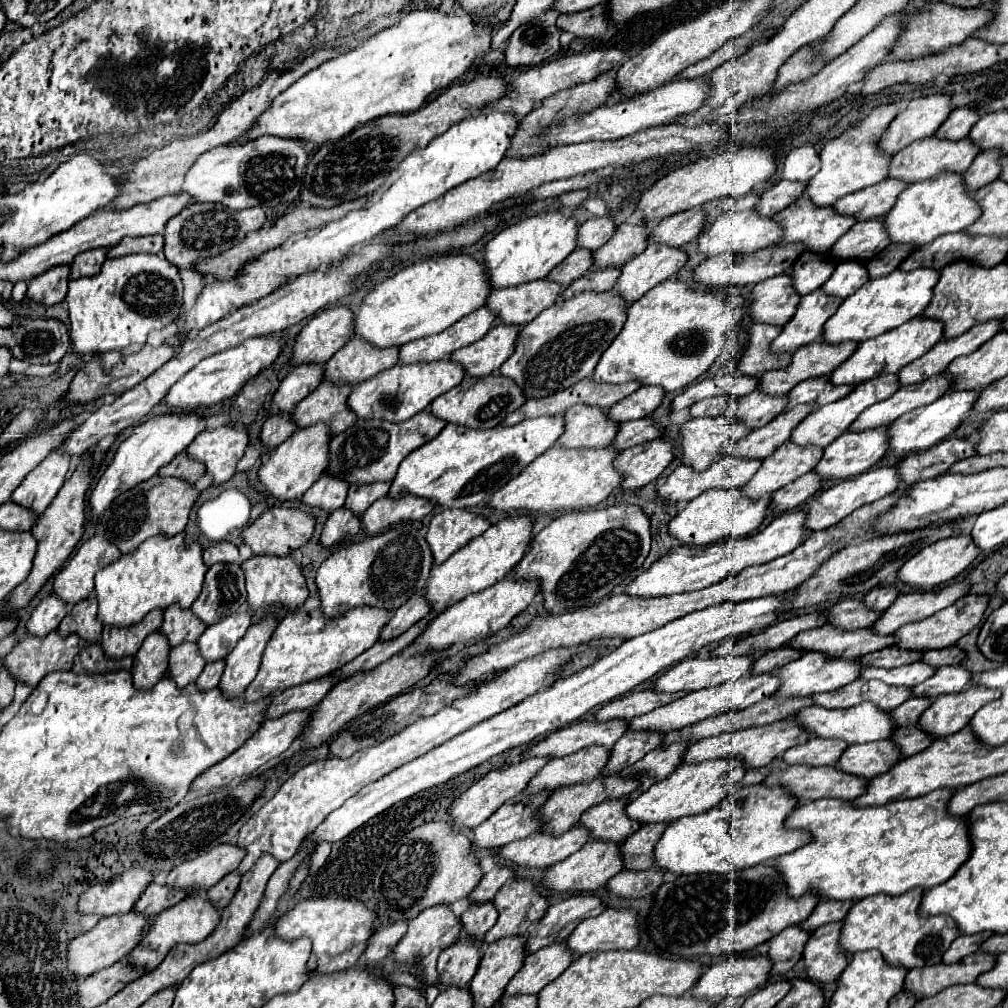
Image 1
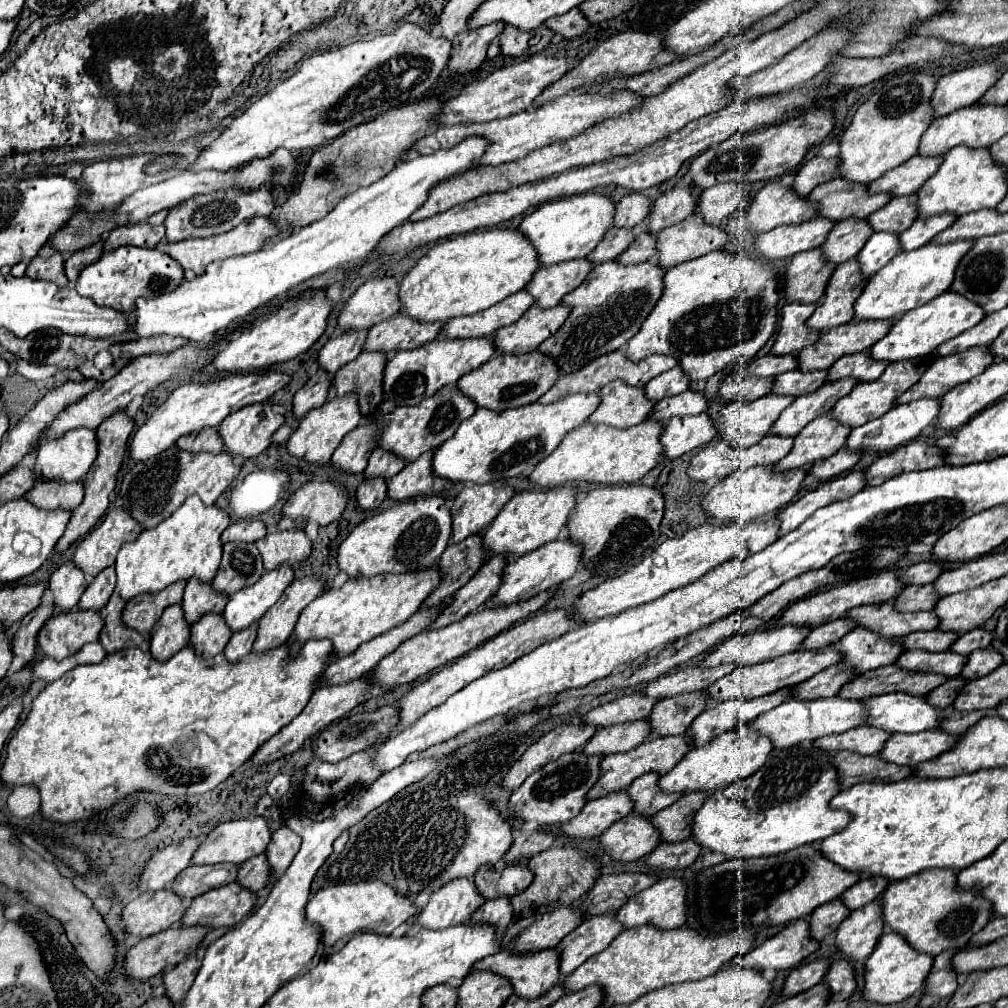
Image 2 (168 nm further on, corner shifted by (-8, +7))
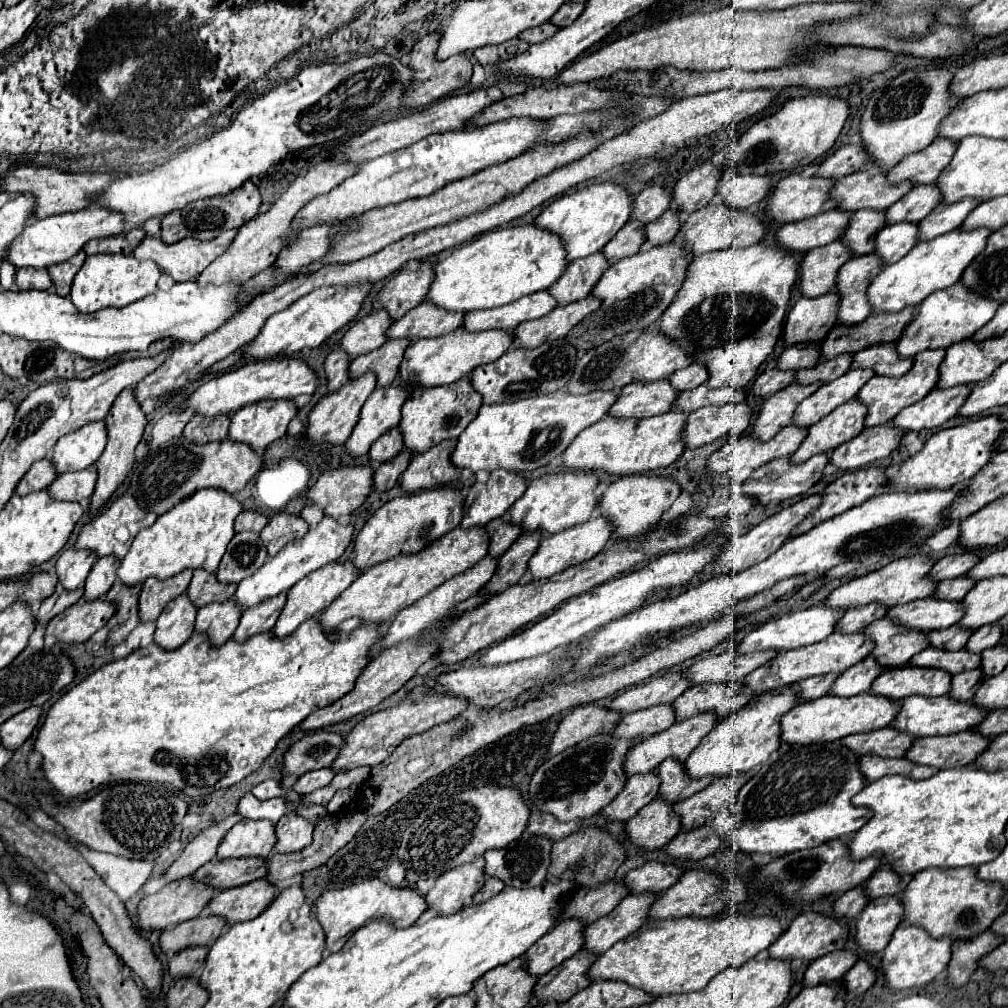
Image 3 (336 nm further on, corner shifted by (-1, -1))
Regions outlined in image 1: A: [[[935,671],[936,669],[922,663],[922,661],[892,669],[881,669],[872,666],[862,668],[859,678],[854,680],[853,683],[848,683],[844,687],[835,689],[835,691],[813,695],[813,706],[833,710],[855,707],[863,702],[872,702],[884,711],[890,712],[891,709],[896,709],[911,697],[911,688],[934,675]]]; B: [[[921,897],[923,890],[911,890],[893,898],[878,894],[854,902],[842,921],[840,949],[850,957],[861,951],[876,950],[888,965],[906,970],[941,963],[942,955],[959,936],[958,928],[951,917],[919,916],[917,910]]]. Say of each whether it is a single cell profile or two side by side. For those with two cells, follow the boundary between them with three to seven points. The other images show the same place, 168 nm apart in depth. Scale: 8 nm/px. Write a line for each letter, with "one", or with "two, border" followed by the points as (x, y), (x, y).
A: two, border (858, 678), (876, 679), (887, 684), (908, 686), (910, 688)
B: one

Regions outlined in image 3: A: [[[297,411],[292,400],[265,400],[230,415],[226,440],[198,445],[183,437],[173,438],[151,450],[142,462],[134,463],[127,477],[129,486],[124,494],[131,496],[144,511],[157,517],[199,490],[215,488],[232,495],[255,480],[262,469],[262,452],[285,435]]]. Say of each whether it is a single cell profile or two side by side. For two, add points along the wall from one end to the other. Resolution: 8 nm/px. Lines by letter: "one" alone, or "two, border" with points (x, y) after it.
A: two, border (227, 439), (233, 442), (243, 442), (261, 455)

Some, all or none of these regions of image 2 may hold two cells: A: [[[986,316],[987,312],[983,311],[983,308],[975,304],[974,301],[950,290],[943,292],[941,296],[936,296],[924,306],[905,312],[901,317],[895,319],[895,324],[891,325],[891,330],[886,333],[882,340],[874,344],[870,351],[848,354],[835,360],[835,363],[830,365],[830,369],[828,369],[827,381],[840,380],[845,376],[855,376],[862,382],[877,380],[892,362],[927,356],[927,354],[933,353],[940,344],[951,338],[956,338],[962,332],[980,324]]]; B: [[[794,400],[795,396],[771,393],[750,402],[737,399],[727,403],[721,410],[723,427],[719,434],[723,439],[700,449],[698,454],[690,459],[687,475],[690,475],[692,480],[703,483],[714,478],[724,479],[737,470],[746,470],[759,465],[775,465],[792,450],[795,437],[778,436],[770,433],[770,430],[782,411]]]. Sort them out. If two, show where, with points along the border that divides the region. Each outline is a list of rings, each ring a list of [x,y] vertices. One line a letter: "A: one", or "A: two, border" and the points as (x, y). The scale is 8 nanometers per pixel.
A: two, border (870, 351), (870, 354), (875, 359), (885, 359), (890, 363)
B: two, border (769, 433), (749, 446), (730, 446), (722, 439)

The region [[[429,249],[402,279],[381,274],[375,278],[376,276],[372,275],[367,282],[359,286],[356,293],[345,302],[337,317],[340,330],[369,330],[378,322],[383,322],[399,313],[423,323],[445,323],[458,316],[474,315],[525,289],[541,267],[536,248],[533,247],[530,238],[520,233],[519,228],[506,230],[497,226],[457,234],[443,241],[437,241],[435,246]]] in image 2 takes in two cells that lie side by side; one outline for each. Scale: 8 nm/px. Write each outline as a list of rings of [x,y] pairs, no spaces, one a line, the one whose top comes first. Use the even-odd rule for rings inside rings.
[[[497,226],[457,234],[443,241],[437,241],[435,246],[429,249],[399,283],[402,315],[411,316],[411,319],[423,323],[445,323],[458,316],[469,316],[485,311],[486,308],[491,308],[508,296],[525,289],[541,267],[536,248],[533,247],[530,238],[520,233],[519,228],[506,230]]]
[[[372,275],[345,302],[337,317],[340,330],[365,329],[401,313],[399,283],[394,276]]]

